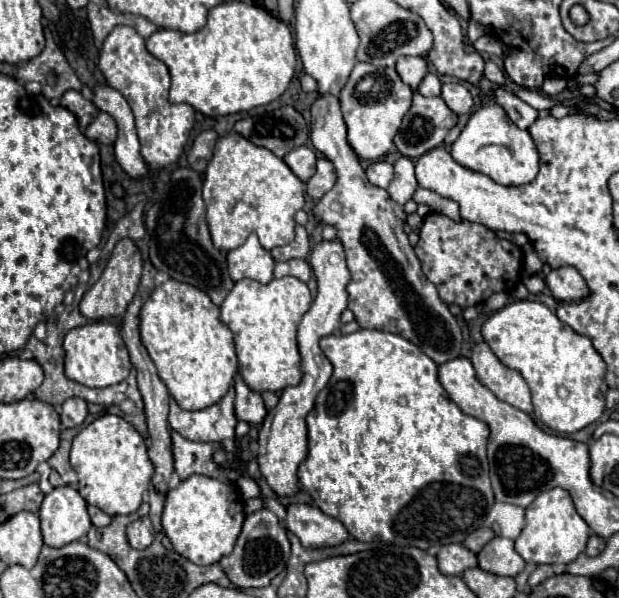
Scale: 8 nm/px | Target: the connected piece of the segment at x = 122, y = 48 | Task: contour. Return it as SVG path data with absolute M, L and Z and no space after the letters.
M131 26L113 28L113 32L105 38L105 44L101 48L99 70L107 78L107 84L121 92L129 102L135 114L141 154L145 162L151 168L163 168L177 162L193 128L195 110L189 104L171 104L167 100L171 86L169 70L159 58L149 54L149 50L145 48L145 38L137 34L137 30Z

